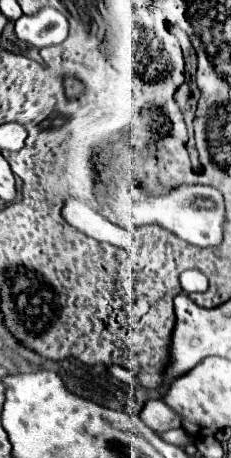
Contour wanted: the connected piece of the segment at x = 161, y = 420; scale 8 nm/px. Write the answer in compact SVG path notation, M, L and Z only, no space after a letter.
M146 400L146 404L140 410L140 420L150 426L154 432L166 432L172 428L180 428L178 414L166 404L160 404L160 400Z

